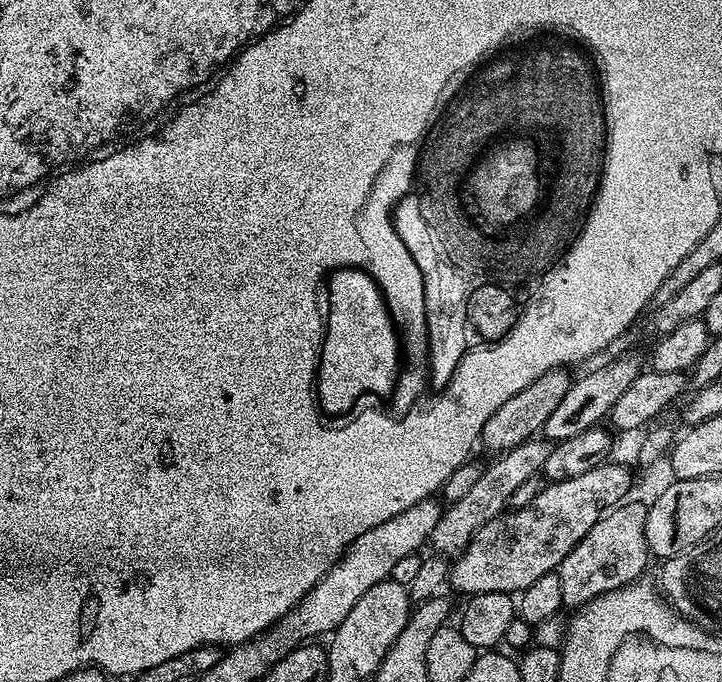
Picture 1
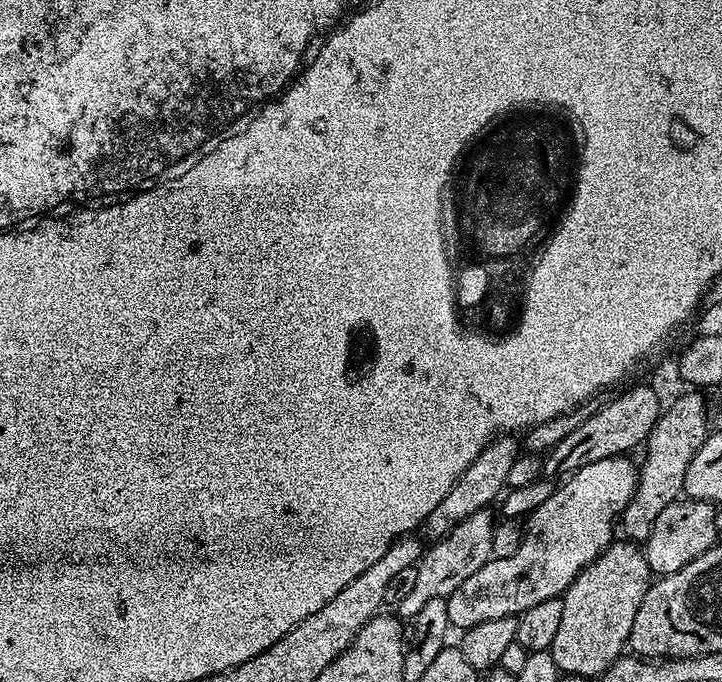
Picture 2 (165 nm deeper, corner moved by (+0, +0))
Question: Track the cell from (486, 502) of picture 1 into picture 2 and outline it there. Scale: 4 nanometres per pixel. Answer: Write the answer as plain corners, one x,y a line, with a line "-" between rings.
482,508
474,514
470,514
470,518
458,522
458,526
454,526
454,530
450,530
445,536
432,542
432,545
429,543
425,547
419,564
415,565
417,570
415,585
410,594
407,594
406,598
401,600
398,605
401,617
416,616
418,610
422,610
422,606
426,606
426,602
430,602
430,598
448,597
451,592
458,590
458,586
462,586
462,582
466,582
466,578
470,578
470,574
482,570
485,562
493,559
492,529
494,519
492,520
490,513
488,508

